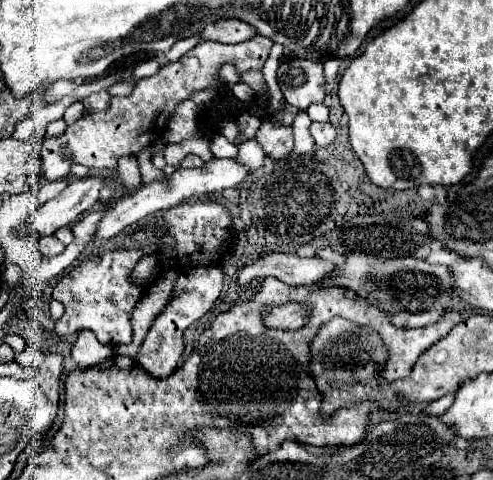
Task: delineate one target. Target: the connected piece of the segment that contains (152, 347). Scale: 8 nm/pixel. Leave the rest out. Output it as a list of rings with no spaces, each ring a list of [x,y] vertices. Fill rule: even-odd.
[[[219,266],[193,268],[193,270],[179,274],[175,294],[173,294],[169,306],[157,316],[157,322],[155,322],[155,326],[151,326],[151,330],[139,350],[139,356],[137,356],[137,362],[143,366],[143,370],[149,376],[167,378],[177,368],[179,358],[183,354],[183,332],[213,306],[213,302],[217,300],[219,292],[221,292],[221,286],[223,286],[223,272]]]

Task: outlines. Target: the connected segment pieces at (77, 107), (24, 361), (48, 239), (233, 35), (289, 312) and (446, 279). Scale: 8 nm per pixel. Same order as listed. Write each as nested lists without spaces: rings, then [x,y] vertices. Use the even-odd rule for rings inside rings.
[[[75,102],[75,104],[71,104],[71,106],[67,108],[63,120],[65,120],[67,124],[73,124],[73,122],[79,120],[81,116],[83,116],[83,102]]]
[[[25,346],[25,350],[15,356],[15,362],[21,364],[21,366],[39,366],[41,358],[43,358],[43,352],[39,348]]]
[[[45,236],[41,240],[41,246],[39,246],[39,252],[41,256],[57,256],[65,250],[65,246],[55,238],[55,236]]]
[[[221,18],[217,22],[211,22],[199,34],[201,40],[213,40],[213,42],[221,42],[221,44],[245,42],[251,36],[253,36],[253,30],[249,30],[249,26],[245,26],[245,22],[237,22],[231,18]]]
[[[281,306],[277,310],[265,312],[265,326],[269,328],[285,328],[285,330],[297,330],[305,324],[307,310],[301,310],[301,306]]]
[[[349,254],[347,262],[341,264],[341,278],[337,278],[337,286],[355,290],[363,298],[373,298],[377,306],[393,318],[395,326],[401,328],[421,328],[441,320],[441,316],[453,308],[455,292],[453,274],[447,266],[431,266],[415,258],[387,260],[369,254]]]

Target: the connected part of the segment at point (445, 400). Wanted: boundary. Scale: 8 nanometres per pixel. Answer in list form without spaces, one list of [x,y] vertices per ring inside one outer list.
[[[447,394],[447,396],[439,398],[439,400],[429,402],[427,408],[425,408],[425,412],[433,414],[433,416],[441,416],[441,414],[445,414],[449,410],[449,406],[453,404],[453,400],[455,400],[455,394]]]

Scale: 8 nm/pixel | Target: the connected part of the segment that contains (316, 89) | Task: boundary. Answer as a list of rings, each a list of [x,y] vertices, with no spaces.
[[[301,58],[287,60],[277,70],[277,84],[285,100],[297,110],[307,110],[313,102],[323,102],[325,80],[323,66]]]

